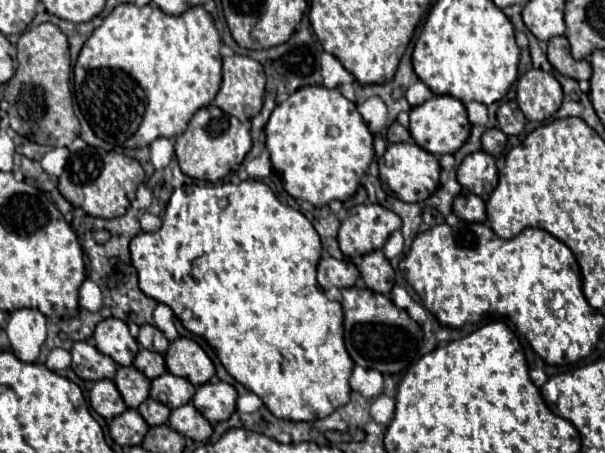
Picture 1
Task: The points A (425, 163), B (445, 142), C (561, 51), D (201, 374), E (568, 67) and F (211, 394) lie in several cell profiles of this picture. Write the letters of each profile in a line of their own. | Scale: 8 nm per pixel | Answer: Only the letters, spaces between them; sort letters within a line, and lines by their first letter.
A
B
C E
D
F

